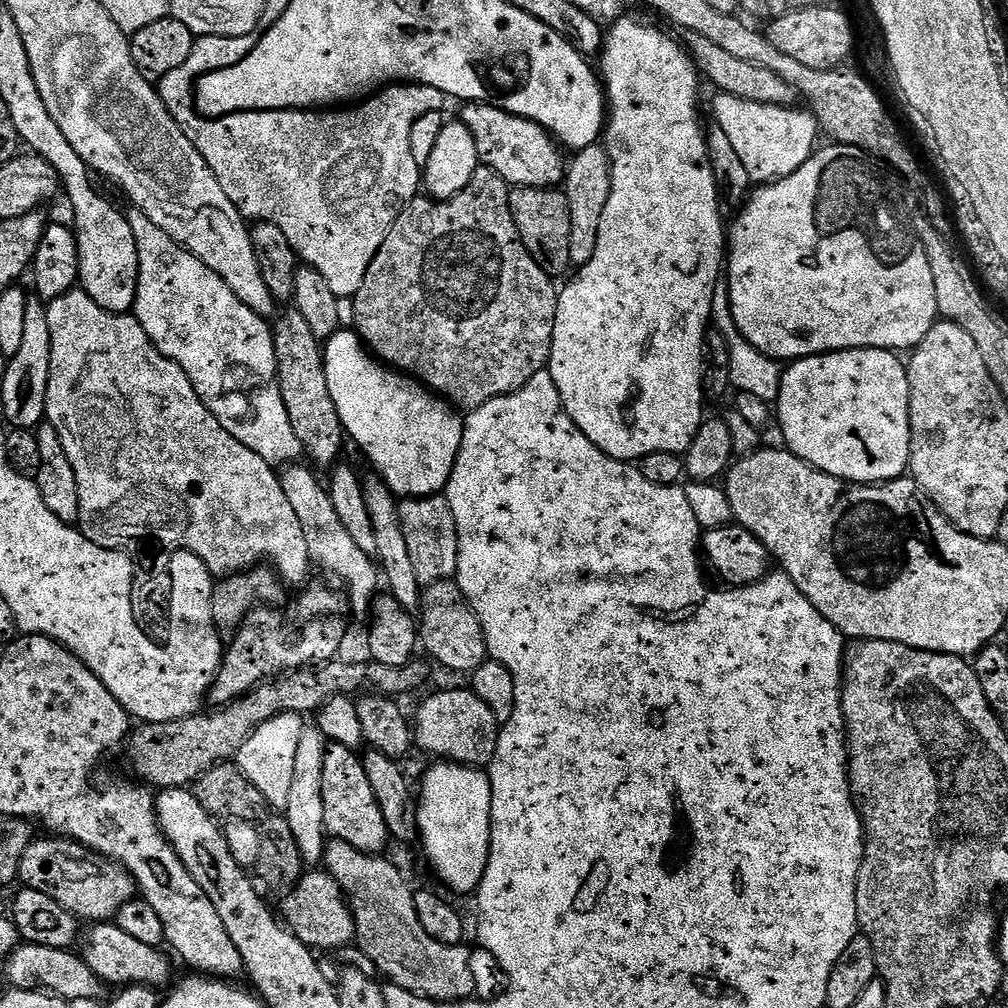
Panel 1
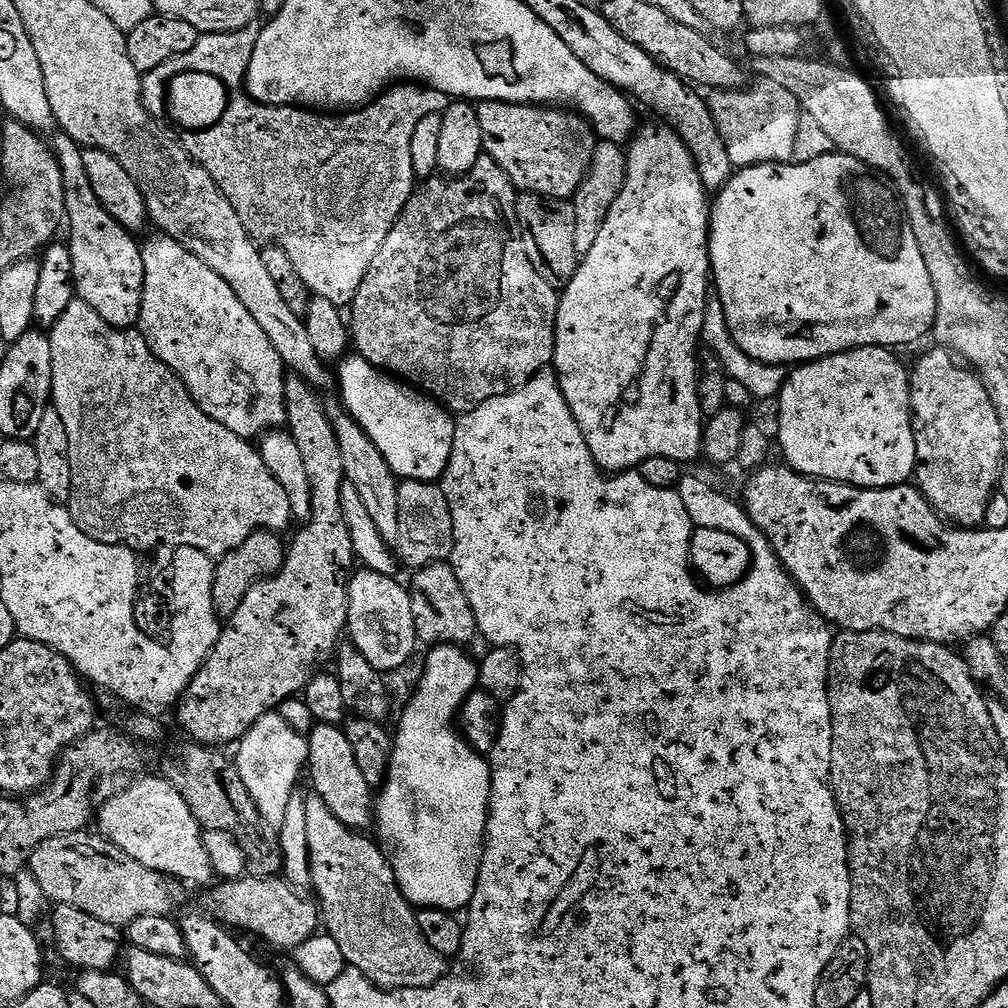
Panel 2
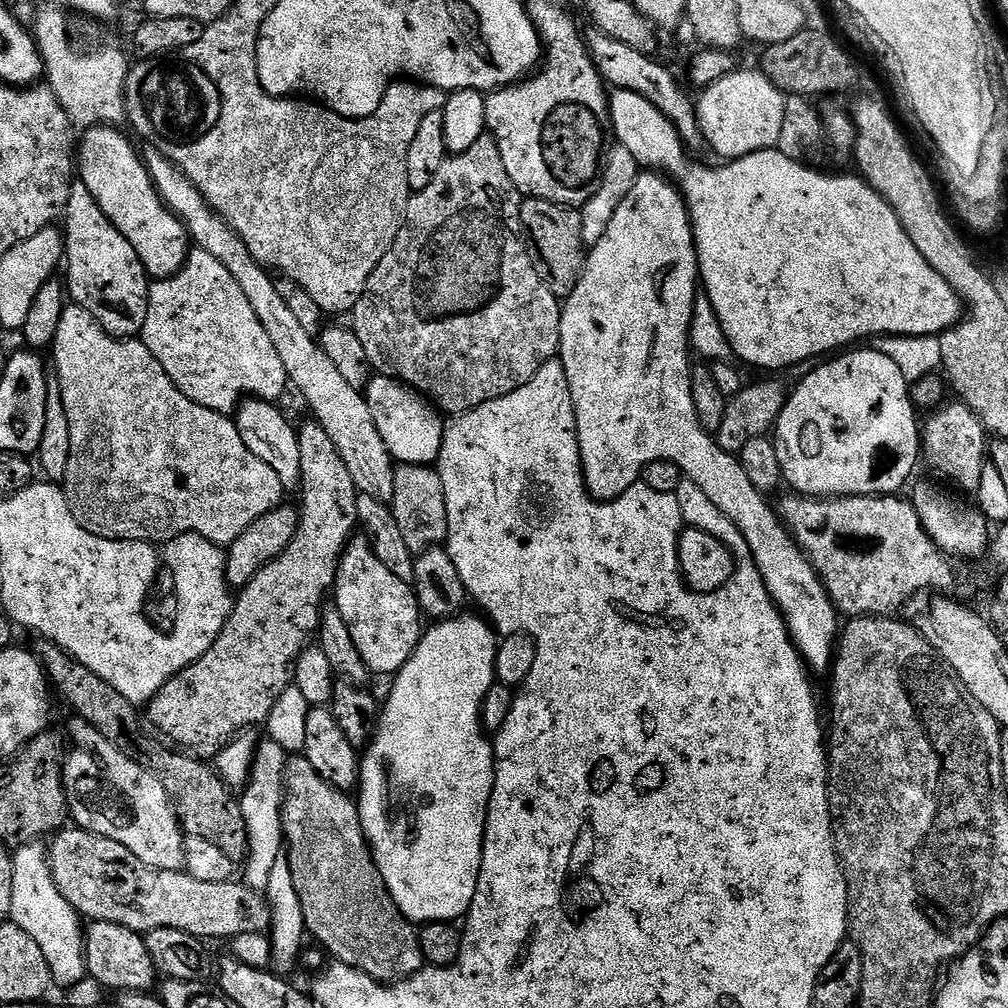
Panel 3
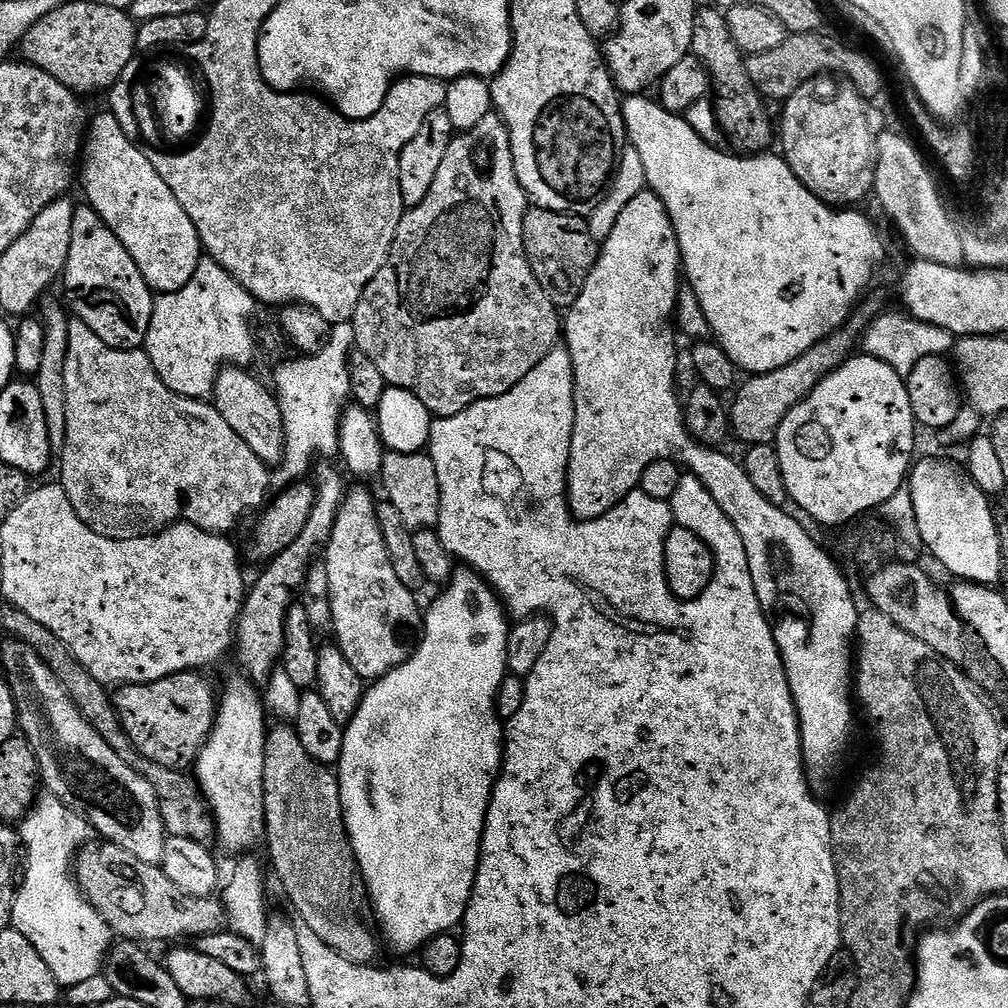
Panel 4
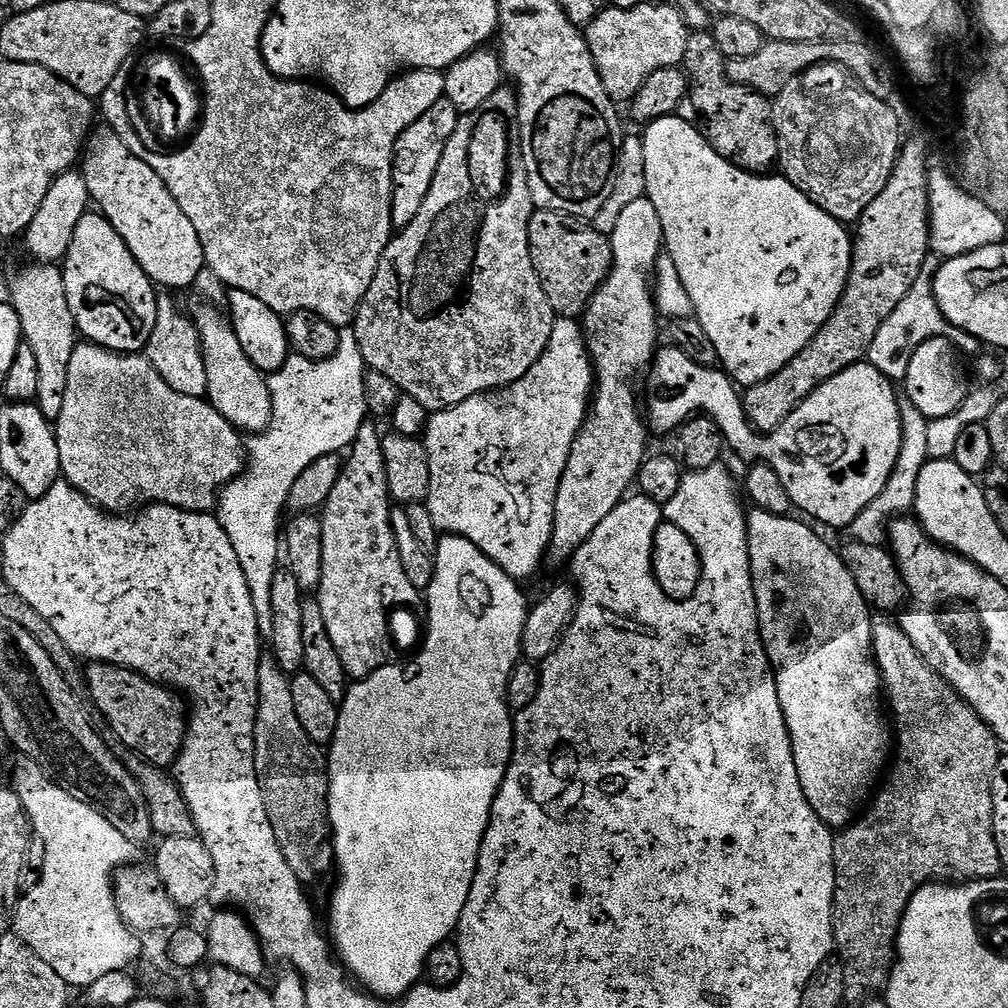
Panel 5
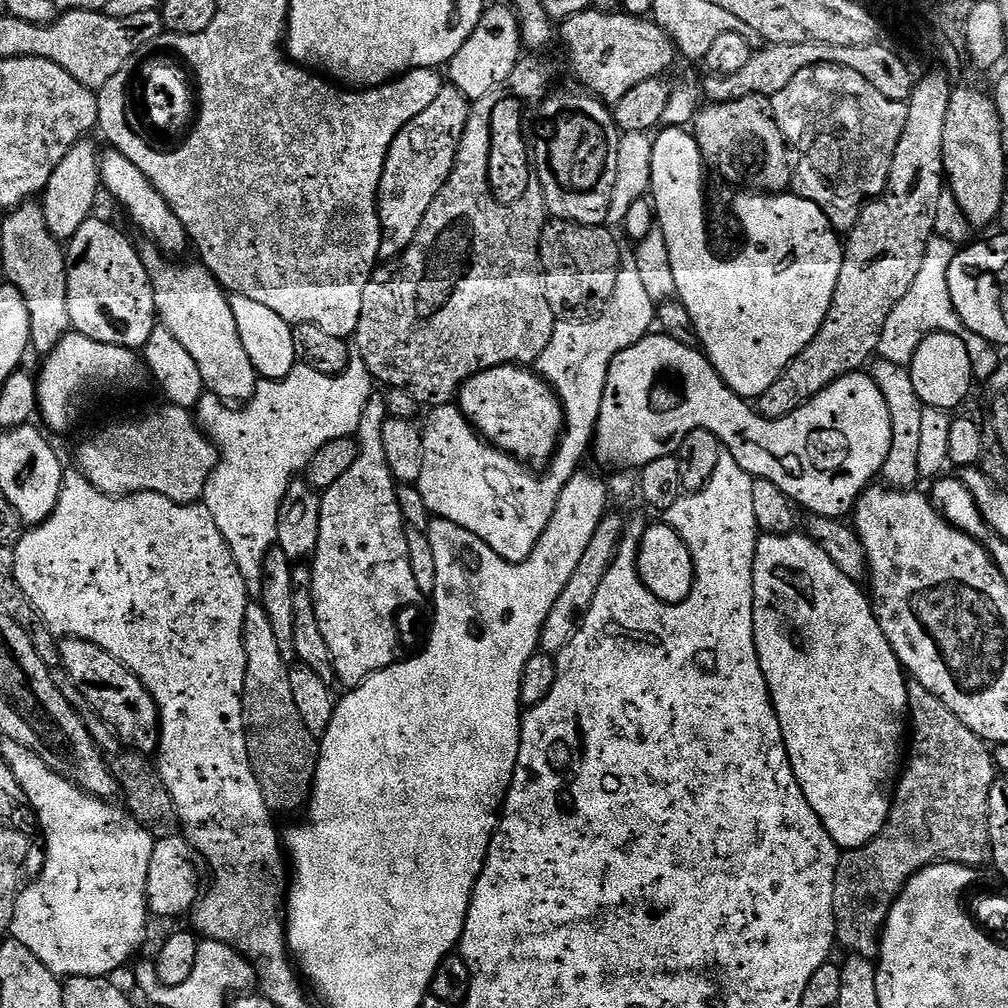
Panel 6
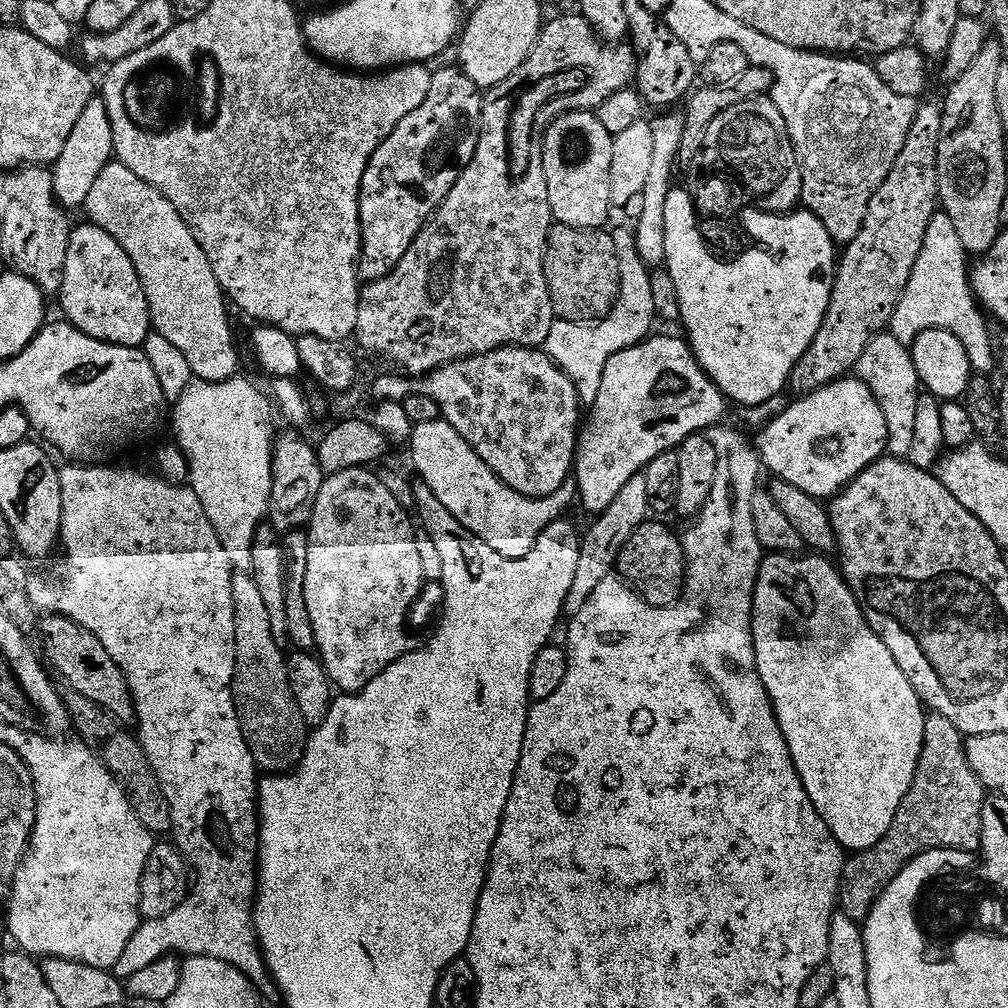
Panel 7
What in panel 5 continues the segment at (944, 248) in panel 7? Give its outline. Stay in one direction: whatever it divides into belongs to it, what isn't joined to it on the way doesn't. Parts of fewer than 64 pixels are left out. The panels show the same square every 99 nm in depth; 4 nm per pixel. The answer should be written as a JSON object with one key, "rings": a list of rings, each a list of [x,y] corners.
{"rings":[[[933,254],[928,255],[923,263],[922,270],[914,286],[906,298],[898,304],[893,314],[886,318],[886,322],[879,327],[878,334],[874,336],[867,354],[867,361],[872,364],[881,374],[893,382],[902,382],[907,375],[910,360],[920,344],[935,337],[942,337],[950,341],[963,355],[979,355],[982,350],[980,340],[968,335],[960,328],[955,327],[941,312],[937,299],[933,296],[933,281],[936,272],[941,266],[941,259]]]}

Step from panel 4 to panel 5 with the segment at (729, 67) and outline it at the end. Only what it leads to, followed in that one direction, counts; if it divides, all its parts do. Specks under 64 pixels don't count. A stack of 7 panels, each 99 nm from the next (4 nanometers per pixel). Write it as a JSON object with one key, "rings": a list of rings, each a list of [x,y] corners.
{"rings":[[[696,30],[689,35],[682,67],[690,81],[690,104],[696,107],[696,112],[700,115],[699,123],[713,150],[747,172],[764,174],[775,169],[780,158],[780,147],[772,121],[772,100],[752,88],[730,82],[726,74],[726,57],[720,53],[718,42],[712,37],[711,31]]]}

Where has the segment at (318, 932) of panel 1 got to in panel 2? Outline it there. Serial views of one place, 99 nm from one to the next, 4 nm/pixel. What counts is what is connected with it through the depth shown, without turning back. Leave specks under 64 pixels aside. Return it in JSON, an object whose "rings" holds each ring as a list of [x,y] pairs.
{"rings":[[[245,874],[239,880],[217,883],[212,890],[210,912],[215,919],[229,929],[241,928],[244,932],[253,932],[276,948],[296,949],[321,931],[322,921],[317,901],[312,898],[307,900],[301,889],[293,888],[283,878]]]}

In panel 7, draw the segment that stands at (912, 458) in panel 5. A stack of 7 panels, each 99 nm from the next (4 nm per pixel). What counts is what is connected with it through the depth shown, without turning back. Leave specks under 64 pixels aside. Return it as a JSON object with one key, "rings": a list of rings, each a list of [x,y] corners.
{"rings":[[[891,334],[876,336],[862,358],[856,364],[855,375],[874,394],[886,414],[887,444],[889,455],[905,459],[911,449],[915,433],[915,417],[918,415],[918,398],[922,385],[914,366],[914,358],[909,345],[903,344]]]}

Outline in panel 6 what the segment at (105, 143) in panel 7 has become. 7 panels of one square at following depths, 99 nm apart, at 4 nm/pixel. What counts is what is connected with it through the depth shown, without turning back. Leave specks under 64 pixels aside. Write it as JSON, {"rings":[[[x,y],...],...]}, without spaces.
{"rings":[[[91,139],[77,140],[75,146],[58,162],[58,170],[50,174],[50,182],[42,193],[42,207],[46,226],[50,234],[61,242],[72,239],[73,234],[93,215],[92,207],[96,204],[96,195],[101,194],[102,185],[100,178],[100,155]]]}

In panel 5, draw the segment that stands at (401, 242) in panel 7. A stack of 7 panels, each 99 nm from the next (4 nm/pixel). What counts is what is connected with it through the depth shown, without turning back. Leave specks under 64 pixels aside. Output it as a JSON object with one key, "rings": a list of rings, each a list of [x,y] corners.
{"rings":[[[445,98],[439,100],[414,126],[407,128],[398,138],[394,158],[392,159],[392,227],[399,230],[410,226],[414,218],[418,218],[418,210],[422,210],[422,202],[430,194],[430,186],[434,182],[434,174],[438,174],[438,162],[442,162],[442,154],[446,150],[446,142],[450,134],[458,126],[461,113]]]}

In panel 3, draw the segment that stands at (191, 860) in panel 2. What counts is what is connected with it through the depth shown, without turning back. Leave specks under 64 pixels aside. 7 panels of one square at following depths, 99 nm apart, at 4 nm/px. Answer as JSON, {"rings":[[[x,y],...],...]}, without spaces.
{"rings":[[[79,718],[73,719],[73,724],[69,726],[67,735],[70,737],[70,744],[76,749],[67,753],[64,761],[64,793],[68,799],[68,811],[70,820],[75,827],[84,828],[88,832],[98,834],[102,838],[110,838],[114,842],[118,842],[122,846],[126,846],[126,850],[130,850],[130,854],[134,854],[134,858],[142,861],[147,868],[154,870],[162,870],[163,872],[178,872],[184,866],[184,837],[185,833],[180,827],[180,819],[176,816],[176,811],[172,808],[172,800],[166,794],[166,790],[162,786],[162,782],[158,782],[158,778],[154,778],[154,774],[150,774],[150,770],[146,770],[142,766],[138,766],[138,762],[134,762],[130,758],[126,758],[126,754],[119,752],[106,738],[102,738],[102,734],[98,734],[98,730],[94,730],[94,726],[90,726],[86,721]]]}

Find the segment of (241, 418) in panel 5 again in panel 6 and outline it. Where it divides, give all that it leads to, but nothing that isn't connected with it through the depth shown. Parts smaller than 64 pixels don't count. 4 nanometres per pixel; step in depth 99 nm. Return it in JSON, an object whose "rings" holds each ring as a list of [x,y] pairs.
{"rings":[[[156,244],[145,245],[139,254],[152,283],[159,323],[194,358],[207,391],[225,402],[246,402],[254,394],[258,377],[250,354],[246,354],[246,346],[242,346],[238,322],[234,322],[234,310],[228,301],[229,293],[203,264],[175,264],[177,261],[165,255]]]}

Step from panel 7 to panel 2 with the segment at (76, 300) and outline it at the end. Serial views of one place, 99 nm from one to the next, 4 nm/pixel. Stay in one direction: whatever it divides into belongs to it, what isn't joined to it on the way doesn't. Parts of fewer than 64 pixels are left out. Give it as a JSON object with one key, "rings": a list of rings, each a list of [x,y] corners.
{"rings":[[[56,134],[50,140],[64,179],[66,243],[74,258],[76,294],[110,326],[135,329],[140,322],[144,289],[144,254],[137,237],[128,232],[106,210],[91,188],[83,169],[83,151],[70,137]]]}

